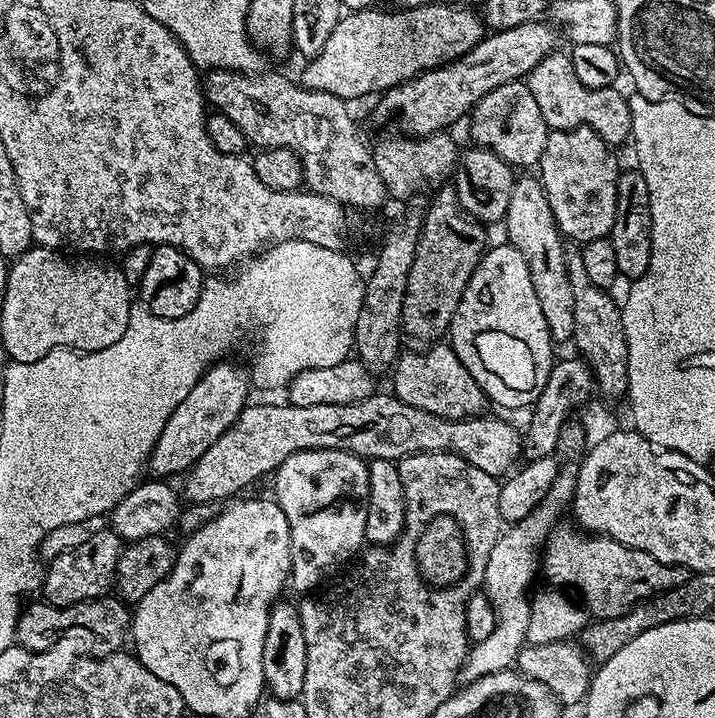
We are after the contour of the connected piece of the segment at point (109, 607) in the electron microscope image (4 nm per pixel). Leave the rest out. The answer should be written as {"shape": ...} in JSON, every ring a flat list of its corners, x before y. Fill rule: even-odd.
{"shape":[[105,594,99,600,87,600,74,606,54,606,47,600,37,599,37,604,23,605,20,617,16,623,16,644,25,648,27,652,45,652,52,647,54,638,59,632,68,632,71,628,85,628,96,636,105,636,112,646,120,646,125,643,130,632,130,608,123,599,115,595]]}

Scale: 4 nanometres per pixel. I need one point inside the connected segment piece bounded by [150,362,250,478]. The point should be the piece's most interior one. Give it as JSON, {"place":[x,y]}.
{"place":[217,401]}

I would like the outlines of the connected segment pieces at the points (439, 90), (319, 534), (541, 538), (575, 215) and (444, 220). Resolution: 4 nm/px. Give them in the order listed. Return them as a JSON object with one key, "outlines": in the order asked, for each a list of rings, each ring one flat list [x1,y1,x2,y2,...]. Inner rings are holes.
{"outlines":[[[531,20,510,30,485,35,465,56,439,68,430,68,396,88,388,89,379,97,376,112,384,120,396,119,400,127,397,129,409,137,424,137,451,129,451,124,464,115,465,119,486,94,503,84,524,80,544,58,557,51,555,31,557,29,551,23]],[[319,448,292,454,290,458,286,458,286,462,282,462,282,466,276,468,274,499,282,514,286,514,286,522,290,526,290,558,292,559,290,588,294,591,304,592,300,594,311,593,308,592,311,588,318,587,327,576,334,575,352,555,355,557,365,547,364,535,368,509,361,502,367,501,370,490,368,465,369,461,362,456,355,456,353,452]],[[561,471,553,482,552,488,542,498,541,502,527,517,521,519,519,522,513,523,513,528,505,534,501,540,497,539,493,543,492,549,488,551,488,561,484,564,484,579,482,581,483,591,486,593,489,602,492,604,493,610,496,612,496,625,494,630,490,630,487,638,475,641,469,647,468,656,464,660,464,666,460,670,460,680,464,682,471,682,489,676,495,672,503,672,511,669,516,663,516,655,520,653,520,649,525,647,527,638,527,626,530,621,530,589,528,587,532,584,532,579,535,578,536,572,538,576,538,569,542,564,541,549,543,549,556,520,560,516,560,511,567,509,572,502,572,492,576,488,576,478,571,471]],[[588,127,549,131,546,138,546,150,542,150,538,165,538,179,550,202,554,222,560,227,561,237,567,238,573,245,607,240,612,235,616,217,616,187,621,173,621,169,616,168,612,152,610,145]],[[440,186,435,189,432,205,423,213,423,224,417,240,413,265,406,282,402,306,402,332,405,337,417,340,417,345,431,346,452,327,458,302,483,258,489,243,485,225,467,216,460,208,455,187]]]}

